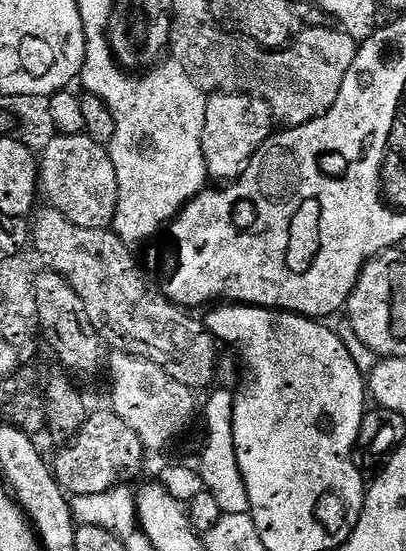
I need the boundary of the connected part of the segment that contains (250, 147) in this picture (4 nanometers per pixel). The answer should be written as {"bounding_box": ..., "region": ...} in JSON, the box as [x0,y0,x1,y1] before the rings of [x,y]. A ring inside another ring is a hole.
{"bounding_box":[203,94,275,183],"region":[[[212,94],[205,105],[203,155],[206,174],[219,183],[237,180],[255,151],[272,136],[275,120],[264,100],[248,94]]]}

